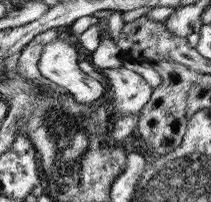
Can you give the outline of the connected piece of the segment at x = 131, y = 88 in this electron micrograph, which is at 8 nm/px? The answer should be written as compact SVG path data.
M124 67L103 68L99 71L108 81L108 87L111 87L113 90L114 112L119 115L137 115L139 120L143 106L147 104L152 96L153 90L151 90L151 86L145 82L145 79L142 76L133 73L133 70L127 70L127 68Z

